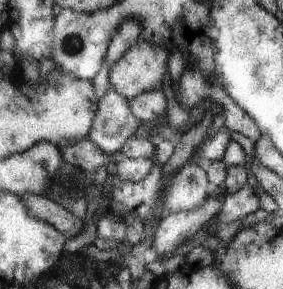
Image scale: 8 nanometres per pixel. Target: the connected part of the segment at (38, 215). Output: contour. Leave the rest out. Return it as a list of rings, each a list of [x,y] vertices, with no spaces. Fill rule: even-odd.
[[[22,192],[18,194],[24,210],[36,220],[44,220],[61,232],[65,238],[72,238],[83,228],[84,222],[78,220],[69,210],[57,204],[56,201],[39,194]]]

